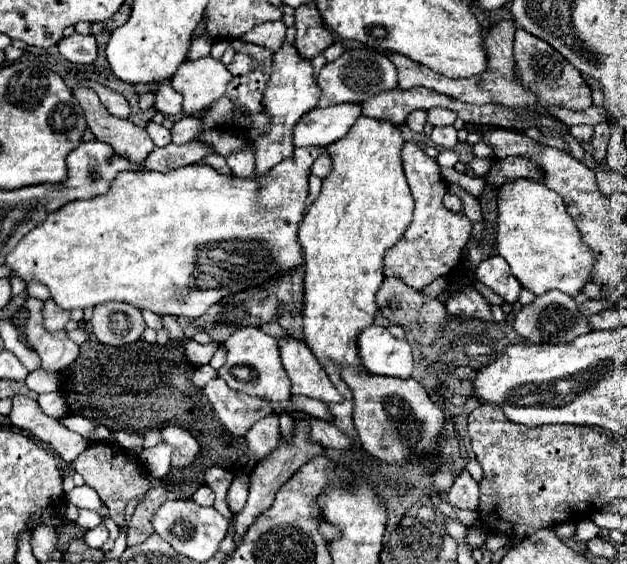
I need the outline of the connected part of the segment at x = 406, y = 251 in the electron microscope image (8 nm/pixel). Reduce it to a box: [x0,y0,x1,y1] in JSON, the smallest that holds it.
[383,142,471,290]

